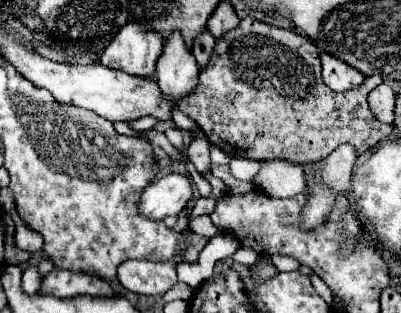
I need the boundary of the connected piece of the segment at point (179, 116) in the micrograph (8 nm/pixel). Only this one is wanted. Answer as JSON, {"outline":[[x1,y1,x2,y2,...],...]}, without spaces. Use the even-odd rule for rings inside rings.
{"outline":[[178,106,172,108,172,120,174,120,176,128,180,128,180,130,188,130,188,132,190,132,192,126,194,126,194,120,188,118,188,116,184,116,184,114,178,110]]}

